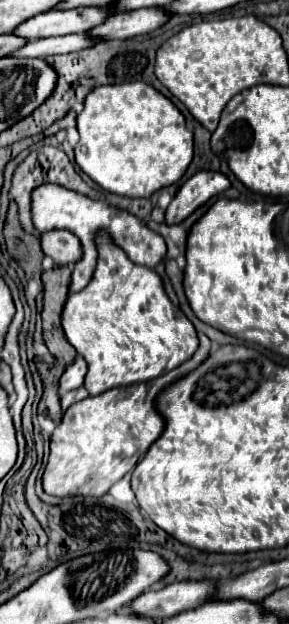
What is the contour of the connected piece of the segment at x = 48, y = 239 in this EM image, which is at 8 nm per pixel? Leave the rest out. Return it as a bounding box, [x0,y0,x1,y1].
[40,231,80,265]

